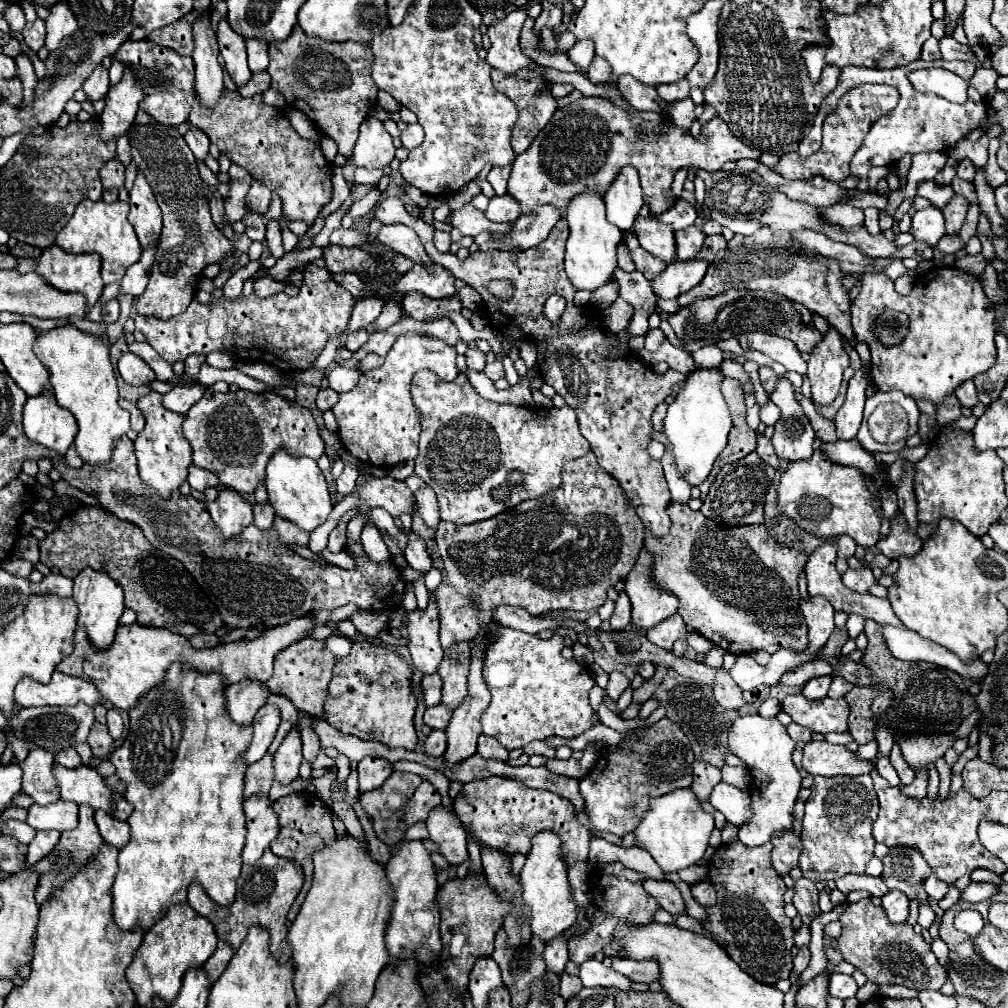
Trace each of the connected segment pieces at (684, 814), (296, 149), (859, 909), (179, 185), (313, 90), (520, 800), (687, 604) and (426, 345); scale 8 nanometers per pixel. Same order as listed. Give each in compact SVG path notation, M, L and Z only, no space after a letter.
M676 789L672 793L652 797L650 809L644 813L634 833L636 843L654 857L654 861L662 867L662 871L676 873L684 867L696 865L704 857L712 829L714 819L712 815L702 811L692 789Z
M224 91L214 111L204 109L198 99L192 103L190 119L194 127L202 129L208 139L232 163L248 169L256 179L264 181L282 199L282 213L290 221L314 223L324 205L332 199L332 165L324 159L318 141L302 139L290 125L288 117L256 97L242 97L238 91Z
M870 899L850 903L838 921L842 923L838 951L848 963L860 969L868 981L876 985L904 985L916 991L940 989L948 981L946 971L936 961L930 945L922 937L918 937L910 925L892 925L886 919L884 909L876 907Z
M138 111L132 129L126 135L132 147L132 161L148 179L164 215L164 229L156 249L156 261L152 265L146 291L136 299L136 313L166 321L186 311L198 289L202 271L210 263L218 263L232 253L234 245L212 221L210 201L204 195L204 179L198 173L192 151L178 131L174 127L158 125L144 111Z
M294 27L292 35L286 41L274 41L270 45L270 65L268 73L272 77L272 87L284 95L286 101L292 99L292 107L302 111L324 135L332 137L342 155L350 157L354 143L358 139L358 127L368 117L374 101L378 99L378 87L370 77L372 49L368 43L326 43L320 39L310 39L300 27Z
M488 777L482 781L466 783L454 799L454 811L458 819L486 845L500 849L508 855L528 855L532 837L540 831L554 831L562 841L562 855L568 867L588 861L588 829L574 817L574 805L544 789L532 789L520 781L506 777Z
M678 503L668 507L668 515L672 527L666 537L656 539L646 533L646 549L654 559L652 583L678 597L678 613L688 627L736 655L756 649L768 653L780 647L806 649L808 627L798 611L798 575L808 559L804 551L776 543L764 525L718 525Z
M418 333L400 335L388 351L382 367L362 373L358 385L352 391L340 393L340 399L332 407L332 413L338 421L340 443L352 457L384 469L390 469L408 459L416 459L420 411L416 405L412 405L410 387L414 373L420 369L432 369L444 381L456 379L456 349L446 345L444 341Z

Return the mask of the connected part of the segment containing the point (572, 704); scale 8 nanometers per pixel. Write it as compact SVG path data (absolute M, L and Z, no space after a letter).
M484 623L472 645L484 639L484 681L492 693L492 701L480 717L484 735L498 739L506 749L520 749L548 735L578 737L592 727L596 711L588 703L588 693L594 687L594 679L586 665L560 655L565 646L562 636L554 633L550 639L540 639L504 625L490 631L490 625Z

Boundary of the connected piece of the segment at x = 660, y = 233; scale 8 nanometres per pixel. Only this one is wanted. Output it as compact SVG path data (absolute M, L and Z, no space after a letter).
M652 215L648 219L638 217L634 223L634 231L638 235L640 247L662 259L666 265L676 263L676 239L674 231L666 225L658 223Z

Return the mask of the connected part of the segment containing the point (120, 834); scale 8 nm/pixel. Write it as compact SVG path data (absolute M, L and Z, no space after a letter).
M96 811L94 819L96 819L96 825L100 829L102 839L108 845L112 845L116 849L122 849L130 841L130 825L126 821L118 821L104 811Z

